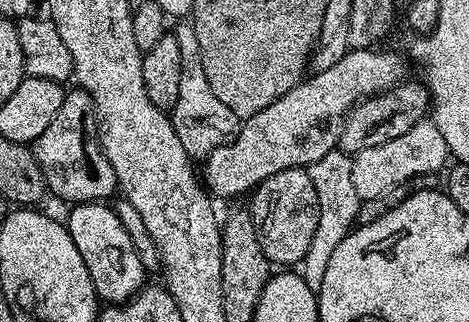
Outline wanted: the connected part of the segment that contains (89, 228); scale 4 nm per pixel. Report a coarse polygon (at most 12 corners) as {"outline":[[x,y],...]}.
{"outline":[[77,204],[66,227],[97,297],[127,304],[146,273],[115,207]]}

